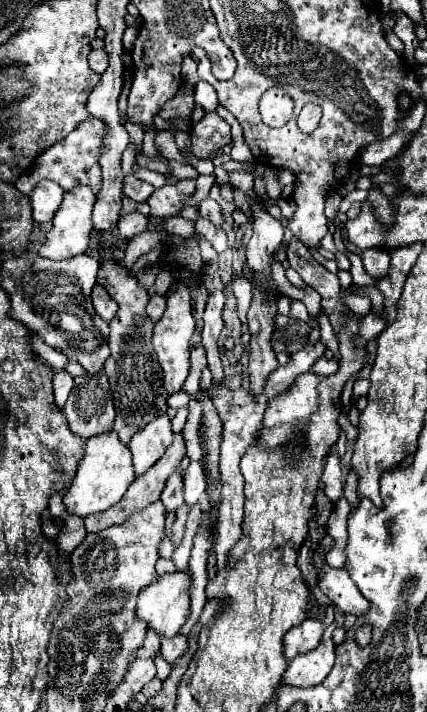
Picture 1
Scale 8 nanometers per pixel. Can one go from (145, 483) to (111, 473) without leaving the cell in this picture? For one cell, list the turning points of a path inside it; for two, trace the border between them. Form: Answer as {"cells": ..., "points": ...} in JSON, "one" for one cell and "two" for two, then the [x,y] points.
{"cells":"two","points":[[83,517],[98,512],[107,511],[108,508],[111,508],[114,504],[117,504],[130,487],[130,484],[134,482],[137,475]]}

